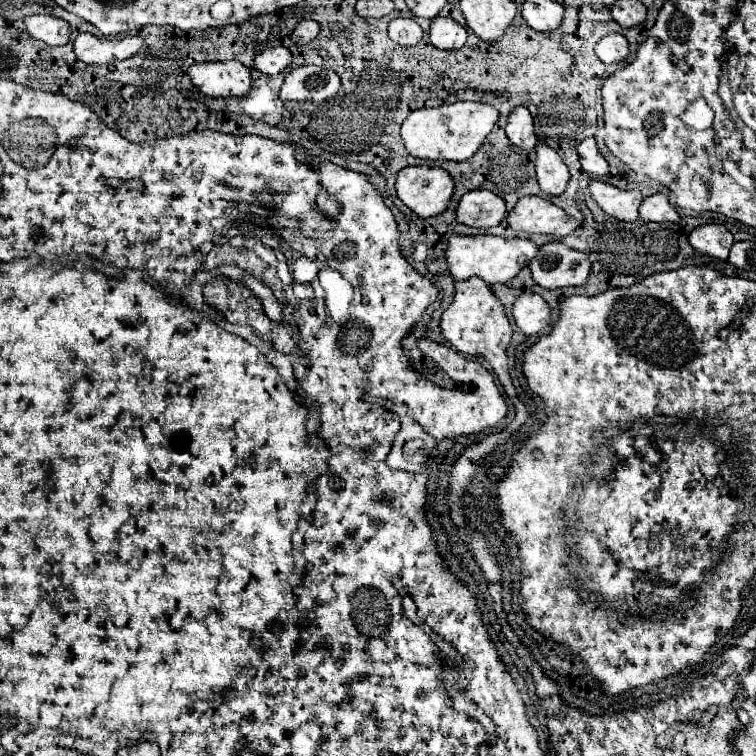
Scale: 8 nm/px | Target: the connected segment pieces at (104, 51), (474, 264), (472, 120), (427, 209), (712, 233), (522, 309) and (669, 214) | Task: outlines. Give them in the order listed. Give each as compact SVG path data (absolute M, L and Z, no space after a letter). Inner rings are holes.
M79 34L73 42L75 54L85 64L105 64L105 58L129 58L141 48L139 36L125 38L97 38L93 34Z
M451 236L447 246L447 262L455 280L467 280L479 276L487 284L509 282L515 278L539 252L529 238L503 238L503 236Z
M455 102L455 104L443 104L437 108L421 108L415 110L401 126L401 138L405 142L405 148L415 158L425 160L469 160L491 128L497 122L497 110L493 106L481 104L481 102Z
M409 166L399 172L395 190L401 202L419 218L431 218L447 210L455 182L439 166Z
M703 224L689 234L689 244L697 252L719 260L727 260L733 242L733 234L723 224Z
M521 294L513 304L515 324L527 334L539 334L551 322L551 306L539 294Z
M653 194L645 198L639 206L639 216L645 222L679 222L681 220L681 216L669 204L665 194Z

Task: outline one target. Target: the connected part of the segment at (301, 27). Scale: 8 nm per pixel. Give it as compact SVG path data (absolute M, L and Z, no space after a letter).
M301 20L297 28L291 32L291 40L295 44L307 44L319 34L319 24L315 20Z

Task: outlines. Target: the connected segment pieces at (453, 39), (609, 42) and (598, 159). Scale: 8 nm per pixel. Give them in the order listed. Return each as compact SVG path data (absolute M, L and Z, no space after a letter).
M437 16L431 20L429 38L431 38L431 44L439 50L457 50L465 46L467 30L461 24L457 24L453 18Z
M607 34L603 36L597 46L595 46L595 54L597 58L603 62L603 64L615 64L615 62L621 62L627 58L629 54L629 48L627 48L627 38L621 36L621 34Z
M585 138L581 144L579 144L579 158L581 158L581 166L585 172L593 174L593 176L605 176L609 172L609 166L603 158L603 154L599 152L597 144L595 144L595 138Z

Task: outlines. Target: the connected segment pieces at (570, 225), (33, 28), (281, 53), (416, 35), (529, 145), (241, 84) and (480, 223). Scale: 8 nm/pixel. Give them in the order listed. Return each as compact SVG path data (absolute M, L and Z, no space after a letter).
M525 196L509 212L509 226L525 234L549 234L553 238L563 238L577 230L577 220L545 198Z
M25 16L23 18L25 26L27 26L27 32L49 44L49 46L63 46L69 42L69 24L61 18L55 18L55 16Z
M285 46L265 48L265 50L257 52L255 58L253 58L255 70L259 70L263 74L269 74L269 76L283 72L289 64L291 64L291 52Z
M395 18L389 24L389 38L401 46L413 46L421 40L423 30L411 18Z
M517 106L507 120L507 136L515 146L531 152L537 144L537 136L533 132L533 118L525 106Z
M237 60L195 62L187 74L191 82L211 98L245 96L251 88L251 70Z
M471 190L459 200L457 206L457 222L475 228L497 226L505 214L505 200L491 190Z

